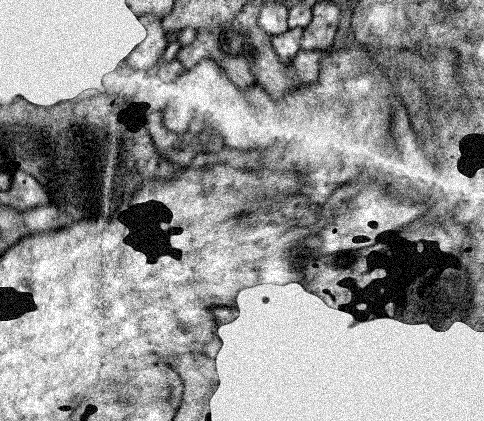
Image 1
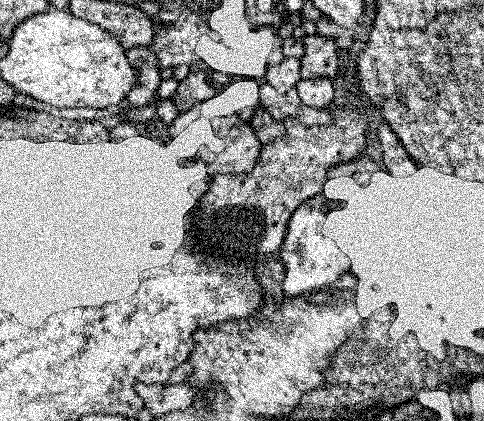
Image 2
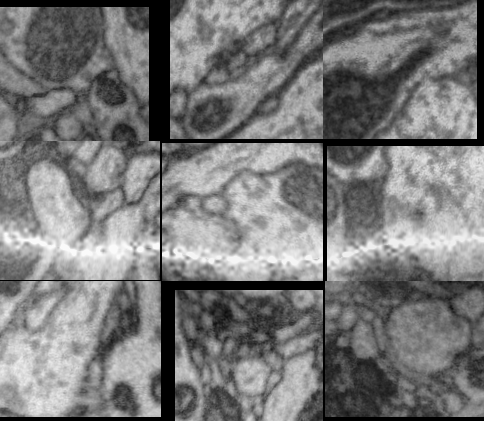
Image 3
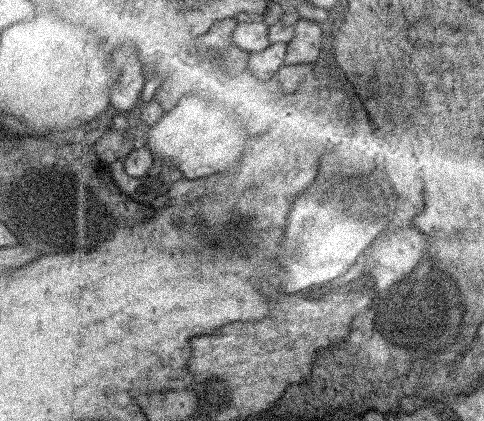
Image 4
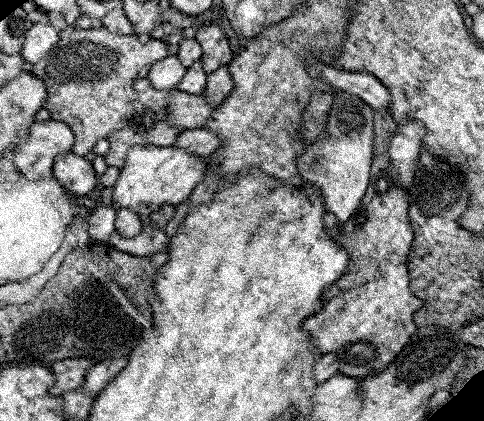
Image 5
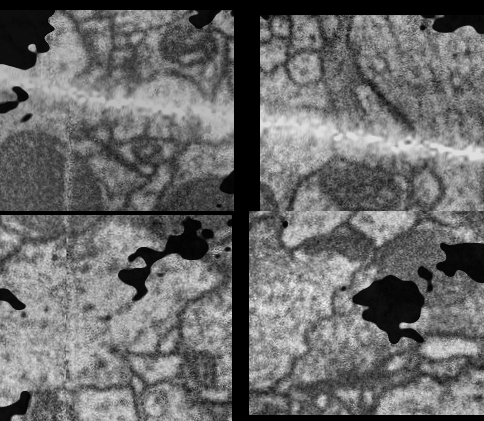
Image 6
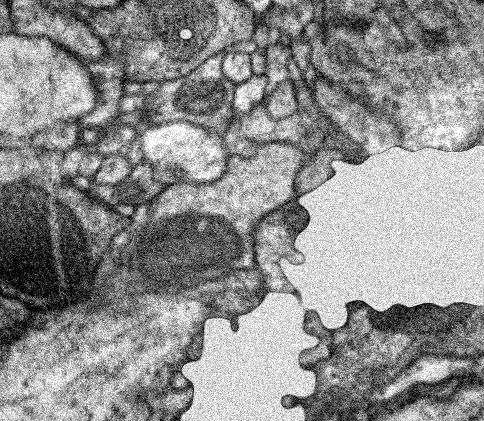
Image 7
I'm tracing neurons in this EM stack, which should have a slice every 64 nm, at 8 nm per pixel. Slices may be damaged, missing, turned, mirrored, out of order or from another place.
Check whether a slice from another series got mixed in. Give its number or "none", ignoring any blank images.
3

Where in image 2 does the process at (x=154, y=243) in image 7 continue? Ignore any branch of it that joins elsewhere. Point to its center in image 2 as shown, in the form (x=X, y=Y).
(x=247, y=213)

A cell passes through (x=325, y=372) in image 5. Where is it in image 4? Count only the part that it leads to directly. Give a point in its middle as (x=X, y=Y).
(x=184, y=381)

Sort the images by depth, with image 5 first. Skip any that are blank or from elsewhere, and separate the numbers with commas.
5, 1, 4, 2, 6, 7

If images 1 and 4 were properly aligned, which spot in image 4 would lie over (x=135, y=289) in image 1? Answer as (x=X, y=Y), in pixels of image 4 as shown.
(x=118, y=314)

